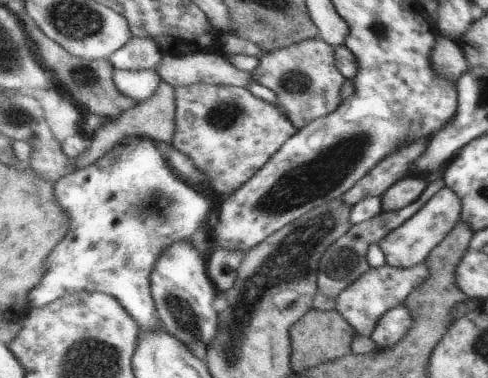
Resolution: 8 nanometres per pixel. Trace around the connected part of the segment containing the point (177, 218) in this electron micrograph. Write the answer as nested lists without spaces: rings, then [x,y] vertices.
[[[147,134],[125,138],[93,166],[65,176],[55,184],[63,208],[73,218],[73,230],[61,242],[61,246],[57,246],[57,252],[53,252],[51,270],[43,278],[41,286],[33,290],[31,307],[46,308],[61,298],[85,292],[104,293],[115,296],[124,304],[139,324],[140,332],[153,334],[153,330],[162,329],[163,323],[155,320],[152,274],[164,251],[171,249],[177,242],[185,242],[183,238],[189,238],[201,228],[201,222],[205,222],[211,212],[211,204],[203,194],[169,170],[161,150],[147,138]]]

